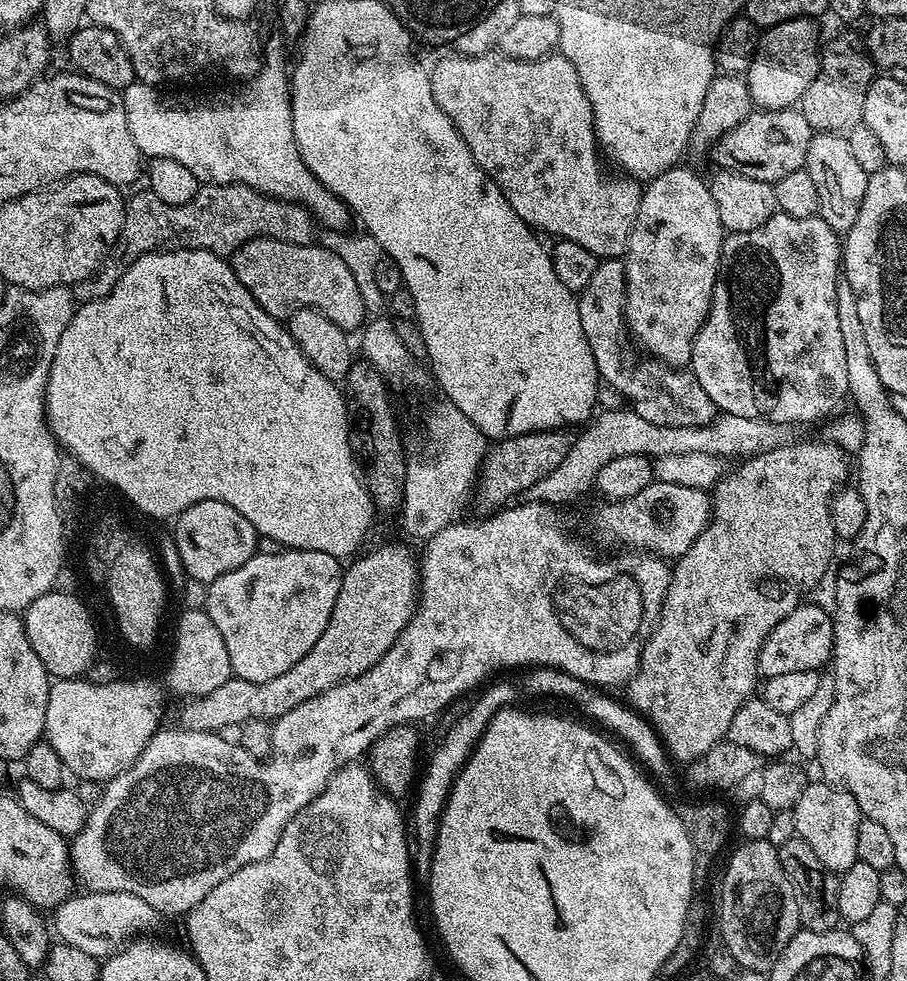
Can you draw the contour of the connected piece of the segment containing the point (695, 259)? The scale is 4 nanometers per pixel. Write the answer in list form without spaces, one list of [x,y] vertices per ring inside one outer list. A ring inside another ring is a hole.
[[[685,166],[668,168],[661,176],[647,181],[640,197],[636,221],[628,250],[623,257],[626,274],[624,318],[631,339],[645,348],[649,357],[673,368],[683,369],[692,363],[695,340],[708,319],[712,295],[716,292],[716,275],[722,272],[722,253],[726,230],[718,218],[718,206],[712,197],[709,181]]]

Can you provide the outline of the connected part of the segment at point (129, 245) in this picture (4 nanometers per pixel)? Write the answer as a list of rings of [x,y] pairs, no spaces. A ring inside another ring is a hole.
[[[206,184],[200,188],[182,206],[170,206],[170,202],[162,202],[151,190],[134,193],[127,197],[124,206],[124,225],[120,231],[118,249],[120,248],[121,265],[133,264],[139,256],[149,256],[151,252],[213,252],[221,258],[231,257],[247,240],[256,240],[260,236],[269,236],[272,240],[281,240],[291,244],[315,244],[318,221],[307,208],[301,204],[291,204],[288,200],[275,200],[265,192],[254,190],[245,184]]]

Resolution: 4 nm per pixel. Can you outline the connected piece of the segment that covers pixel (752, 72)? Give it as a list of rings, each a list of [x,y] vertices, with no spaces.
[[[811,19],[787,20],[763,33],[756,56],[748,67],[746,79],[757,109],[777,112],[779,108],[799,105],[806,94],[806,86],[814,82],[820,68],[821,53],[816,52],[818,28]]]

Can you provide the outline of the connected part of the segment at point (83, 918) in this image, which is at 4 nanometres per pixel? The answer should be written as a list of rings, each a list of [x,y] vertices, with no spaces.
[[[113,888],[109,892],[89,891],[86,894],[74,894],[67,898],[53,911],[52,928],[63,943],[83,950],[97,960],[115,955],[120,949],[130,944],[139,936],[154,929],[161,913],[150,906],[141,893],[126,888]]]

